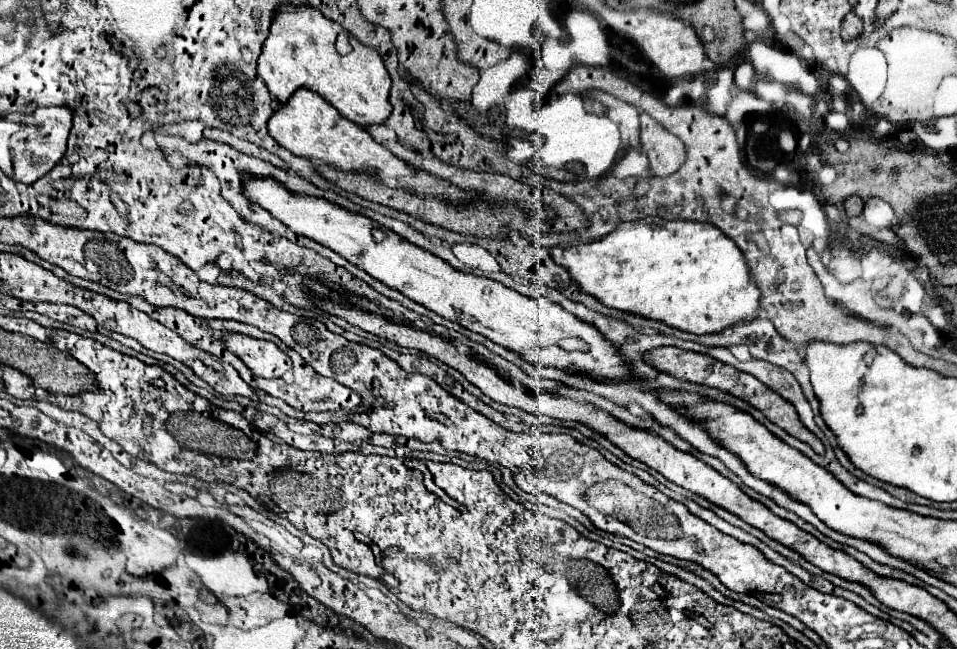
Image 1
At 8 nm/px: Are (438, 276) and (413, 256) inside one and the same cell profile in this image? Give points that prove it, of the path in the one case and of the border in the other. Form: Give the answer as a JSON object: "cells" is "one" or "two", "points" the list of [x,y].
{"cells":"one","points":[[425,265]]}

